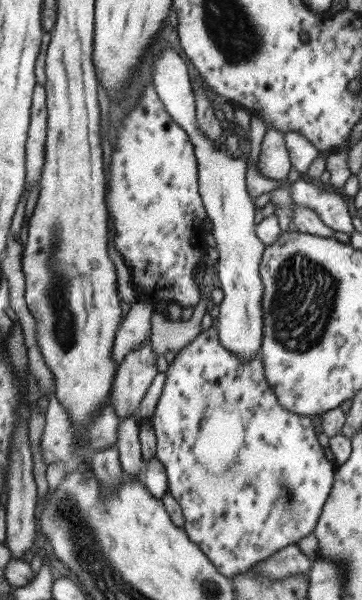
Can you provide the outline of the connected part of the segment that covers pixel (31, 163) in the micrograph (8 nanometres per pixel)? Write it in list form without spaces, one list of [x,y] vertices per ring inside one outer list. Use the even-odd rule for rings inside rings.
[[[36,83],[32,90],[30,117],[24,144],[25,177],[24,187],[35,186],[40,179],[44,161],[46,135],[46,100],[42,84]]]

